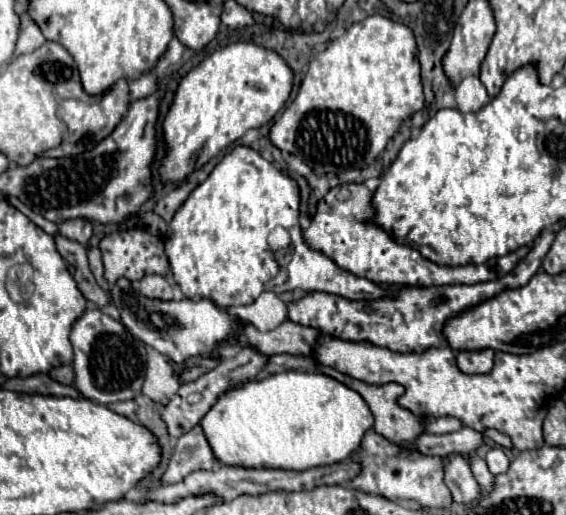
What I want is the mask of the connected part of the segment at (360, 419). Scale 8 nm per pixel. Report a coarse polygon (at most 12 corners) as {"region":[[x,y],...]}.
{"region":[[323,373],[227,391],[201,419],[219,463],[349,459],[373,415]]}

